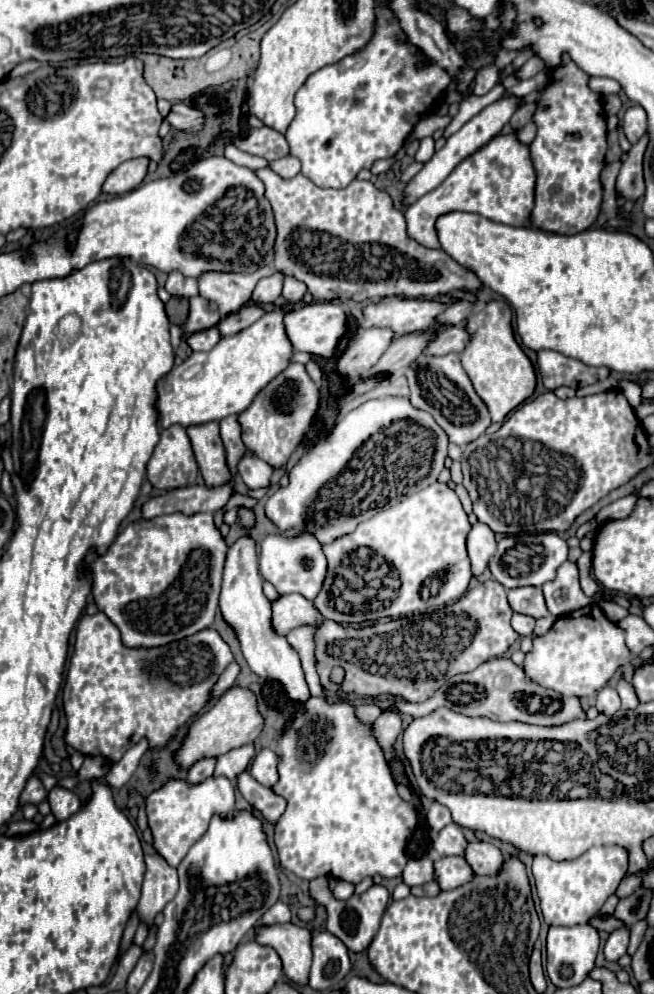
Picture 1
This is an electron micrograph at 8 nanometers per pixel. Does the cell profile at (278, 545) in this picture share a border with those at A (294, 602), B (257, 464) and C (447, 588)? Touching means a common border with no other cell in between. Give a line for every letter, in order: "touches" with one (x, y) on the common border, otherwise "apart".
A: touches (299, 593)
B: apart
C: touches (326, 571)

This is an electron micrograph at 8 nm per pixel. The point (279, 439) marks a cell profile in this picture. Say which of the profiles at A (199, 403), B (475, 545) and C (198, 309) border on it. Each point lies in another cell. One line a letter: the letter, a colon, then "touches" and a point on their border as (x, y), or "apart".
A: touches (264, 387)
B: apart
C: apart

